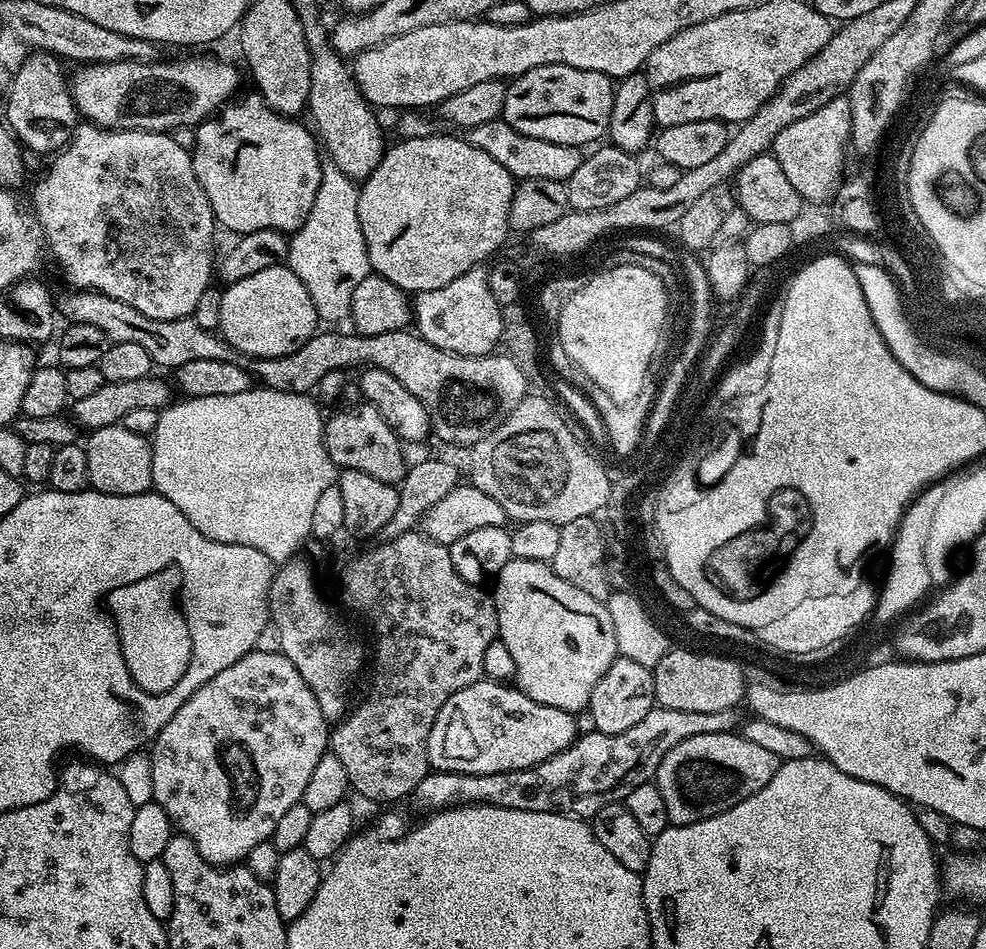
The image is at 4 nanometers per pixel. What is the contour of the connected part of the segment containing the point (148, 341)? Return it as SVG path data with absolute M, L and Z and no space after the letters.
M68 290L64 297L59 297L58 312L63 319L65 316L65 321L73 324L98 326L98 330L102 330L111 343L134 342L142 346L157 369L175 370L182 366L182 362L194 362L194 358L225 360L247 368L263 387L283 392L311 393L318 386L318 378L330 374L330 370L342 372L361 366L386 370L386 374L402 382L402 386L406 386L406 390L410 390L410 394L414 394L414 398L426 406L434 436L448 444L471 446L486 438L486 434L493 432L530 392L528 379L511 356L463 356L457 352L447 352L426 342L412 330L390 330L373 336L359 336L348 330L320 330L305 344L298 346L294 354L249 359L231 348L228 341L215 331L198 326L195 318L146 318L146 314L138 314L134 306L126 306L126 302L118 302L118 298L110 298L101 292Z

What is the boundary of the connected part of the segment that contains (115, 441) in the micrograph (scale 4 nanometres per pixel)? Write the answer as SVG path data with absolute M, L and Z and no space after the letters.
M123 423L95 429L86 440L88 483L97 492L133 496L152 488L152 445L149 437L126 430Z

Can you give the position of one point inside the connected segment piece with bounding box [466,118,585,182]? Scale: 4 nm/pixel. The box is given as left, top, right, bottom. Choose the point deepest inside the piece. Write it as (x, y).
(525, 157)

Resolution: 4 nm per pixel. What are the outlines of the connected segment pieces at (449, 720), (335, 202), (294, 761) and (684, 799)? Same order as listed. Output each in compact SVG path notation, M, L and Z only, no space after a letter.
M482 678L454 694L450 694L450 698L446 698L442 710L438 710L438 714L434 718L434 726L430 730L430 738L428 739L428 763L438 772L461 772L462 774L498 774L506 770L533 768L538 762L542 762L546 758L550 758L554 754L569 748L575 742L577 735L576 718L573 713L566 710L558 710L558 706L546 706L542 702L534 702L534 698L530 698L525 692L521 692L515 686L509 686L507 683L499 680Z
M331 160L325 161L310 214L289 239L286 266L306 286L314 302L317 319L323 323L345 321L349 317L356 286L372 272L358 219L358 196L357 183L338 170Z
M279 650L260 651L247 652L245 656L238 658L238 662L234 662L234 666L226 666L222 674L214 674L210 682L194 690L194 694L190 694L190 698L182 702L178 714L174 714L174 718L170 718L166 726L162 726L162 730L150 744L152 769L154 770L153 801L160 804L162 810L166 810L173 825L183 835L192 839L194 846L198 846L198 852L202 854L202 858L206 858L206 862L217 866L239 865L250 854L250 850L258 846L258 842L272 839L274 826L278 826L278 821L286 815L286 810L290 810L290 806L303 801L306 782L310 782L310 774L314 771L314 766L318 766L318 758L325 756L330 748L330 721L322 714L322 709L318 706L318 698L314 698L314 690L306 686L294 662L290 662L290 658L286 658Z
M735 731L718 734L698 734L678 742L662 758L654 777L662 799L666 802L666 814L672 824L702 822L714 814L730 810L738 802L758 794L770 778L774 778L778 761L770 750L750 742Z

